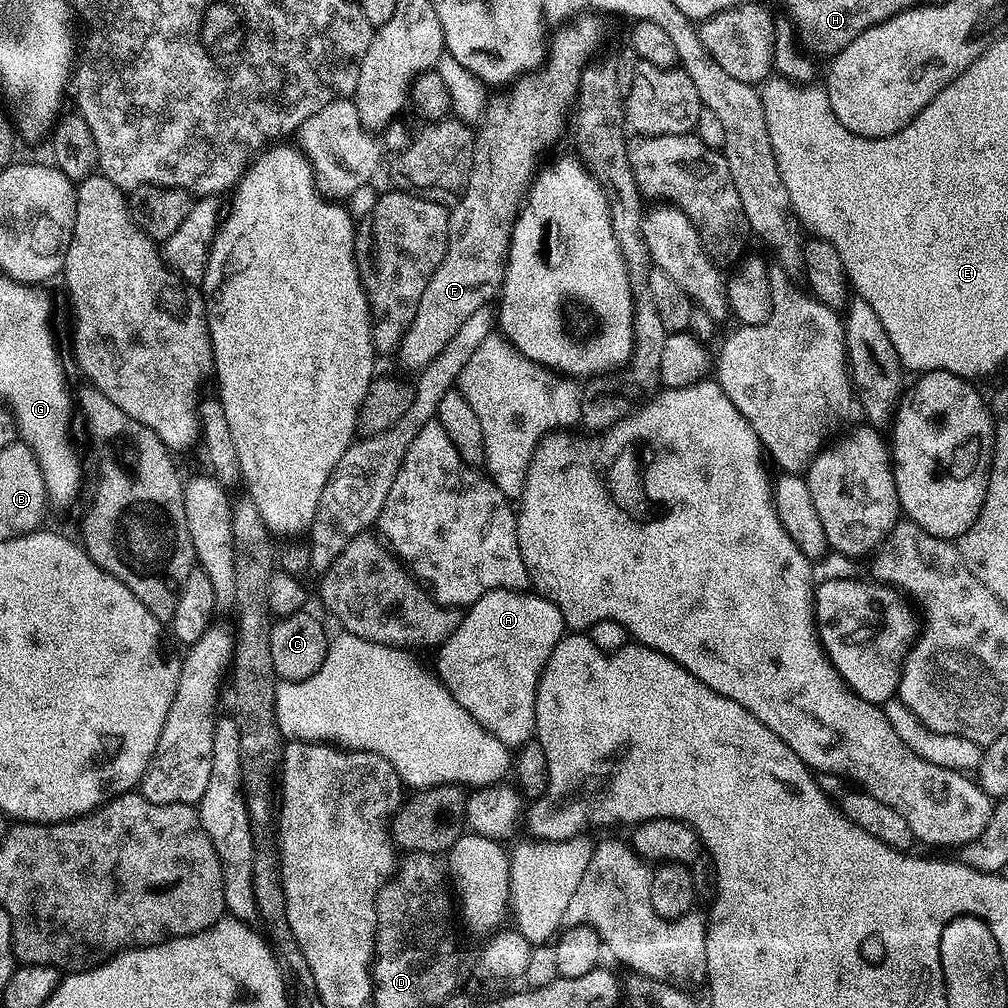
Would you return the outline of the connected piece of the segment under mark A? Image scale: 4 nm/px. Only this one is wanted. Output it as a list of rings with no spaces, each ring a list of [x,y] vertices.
[[[503,588],[502,590],[490,590],[486,594],[482,594],[482,598],[478,598],[478,602],[467,605],[466,611],[461,615],[458,630],[454,630],[454,634],[450,634],[450,638],[446,638],[446,642],[439,645],[436,656],[436,672],[441,684],[446,686],[446,690],[450,690],[450,694],[454,698],[454,702],[458,702],[458,706],[462,706],[462,710],[466,710],[474,718],[474,722],[478,722],[478,726],[482,726],[490,736],[498,738],[498,742],[509,746],[519,746],[527,744],[533,739],[536,731],[536,691],[540,685],[540,675],[544,673],[546,662],[550,658],[550,654],[554,650],[554,646],[558,646],[558,642],[566,634],[566,625],[564,615],[558,610],[558,606],[554,601],[549,600],[543,594],[535,594],[531,596],[531,591],[511,592]]]

